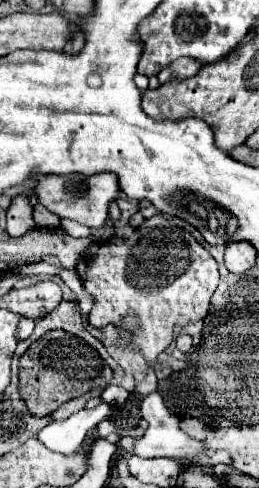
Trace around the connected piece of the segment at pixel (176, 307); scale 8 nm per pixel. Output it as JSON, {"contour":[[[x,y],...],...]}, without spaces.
{"contour":[[[155,214],[141,222],[129,236],[111,238],[107,242],[93,242],[77,260],[75,272],[79,274],[85,292],[93,298],[93,308],[89,314],[89,322],[95,328],[105,328],[107,324],[119,324],[119,320],[131,312],[135,312],[141,320],[143,334],[123,334],[123,346],[141,348],[141,354],[149,362],[149,372],[145,382],[135,386],[137,394],[149,394],[157,390],[157,378],[153,364],[157,356],[169,348],[173,342],[173,326],[185,322],[197,322],[207,316],[209,300],[219,284],[219,270],[215,258],[183,228],[173,226],[163,214]]]}

